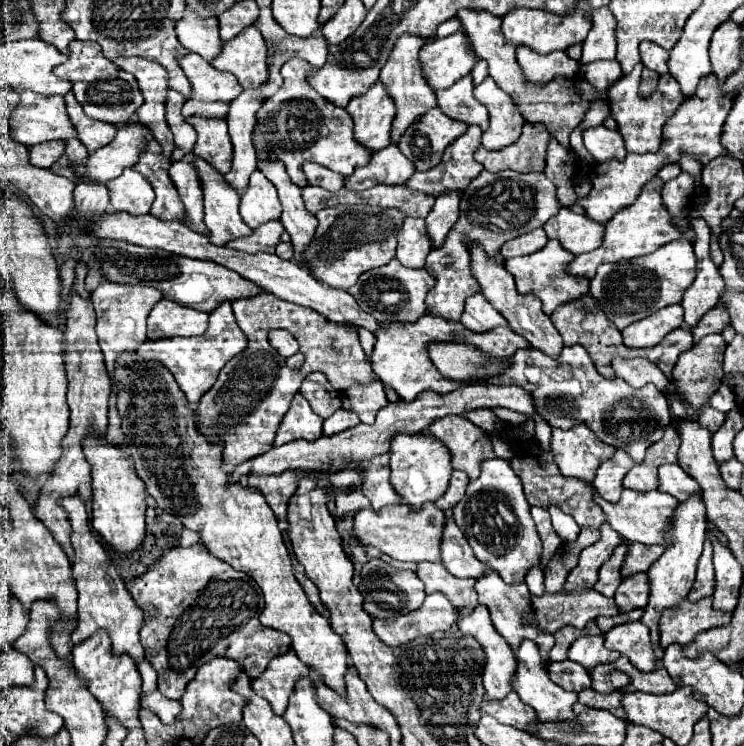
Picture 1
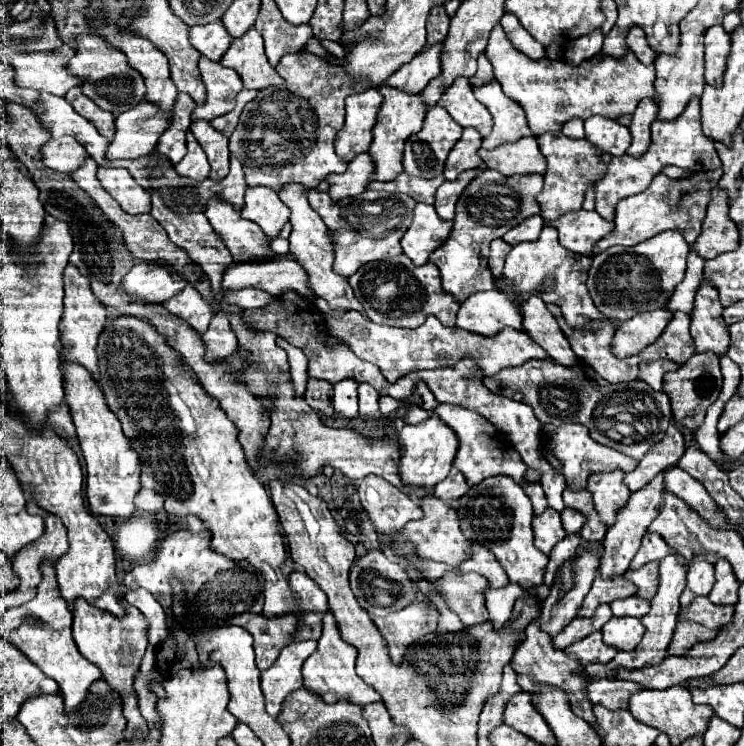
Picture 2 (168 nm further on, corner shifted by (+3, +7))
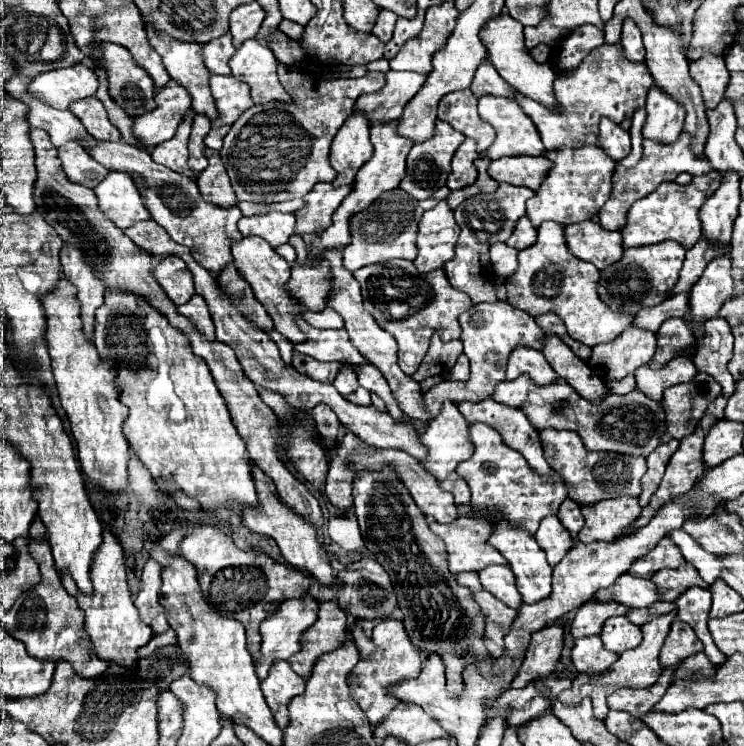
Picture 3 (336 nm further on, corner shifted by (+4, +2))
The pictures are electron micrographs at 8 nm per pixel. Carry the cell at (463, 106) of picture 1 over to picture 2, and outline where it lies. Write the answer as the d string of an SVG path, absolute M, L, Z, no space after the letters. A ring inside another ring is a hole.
M457 77L439 99L439 105L445 107L461 127L475 127L483 137L491 131L491 113L475 99L467 77Z

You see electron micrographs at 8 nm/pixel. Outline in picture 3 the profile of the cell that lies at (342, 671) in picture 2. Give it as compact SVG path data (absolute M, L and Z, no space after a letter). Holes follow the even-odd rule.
M320 602L314 626L310 626L300 638L302 650L288 660L292 670L296 670L296 674L300 674L302 678L308 678L316 658L332 652L344 642L346 624L348 616L338 608L336 602Z

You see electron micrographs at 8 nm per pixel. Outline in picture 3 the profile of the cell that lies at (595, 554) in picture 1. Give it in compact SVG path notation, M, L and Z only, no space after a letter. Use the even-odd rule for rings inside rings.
M560 620L544 630L538 630L532 634L532 642L526 648L522 666L518 668L514 682L510 686L514 688L524 688L530 682L548 676L554 672L556 664L560 662L560 652L562 652L562 636L564 636L564 622Z

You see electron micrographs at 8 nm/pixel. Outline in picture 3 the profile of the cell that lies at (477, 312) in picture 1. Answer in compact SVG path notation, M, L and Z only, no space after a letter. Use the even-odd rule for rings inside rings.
M482 302L472 306L468 312L460 316L462 326L462 344L464 354L470 358L470 378L466 382L454 382L444 380L436 386L432 386L426 394L426 410L430 410L432 416L436 416L442 408L444 400L452 402L482 402L482 398L490 398L494 394L494 388L506 380L506 362L510 352L516 346L528 346L534 350L542 350L542 330L534 322L532 316L526 312L510 306L508 302Z

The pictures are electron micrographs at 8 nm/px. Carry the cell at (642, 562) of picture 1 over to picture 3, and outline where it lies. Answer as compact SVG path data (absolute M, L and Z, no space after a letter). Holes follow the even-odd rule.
M666 536L660 540L660 544L650 550L644 558L636 560L632 566L630 566L630 574L634 576L640 576L640 578L650 578L654 576L658 570L664 570L664 568L678 568L686 564L684 556L680 554L678 546Z

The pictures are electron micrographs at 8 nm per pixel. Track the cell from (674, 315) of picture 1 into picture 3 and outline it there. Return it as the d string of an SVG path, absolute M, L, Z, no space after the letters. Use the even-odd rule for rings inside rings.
M630 326L612 342L594 346L588 366L604 380L622 380L624 376L634 374L642 364L648 364L654 352L656 334Z

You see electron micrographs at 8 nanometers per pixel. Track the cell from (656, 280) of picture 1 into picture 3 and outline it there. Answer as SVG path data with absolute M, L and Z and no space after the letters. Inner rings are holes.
M664 240L652 246L626 248L622 260L602 270L598 294L612 310L630 314L636 314L638 310L648 306L656 306L658 302L664 302L668 298L668 292L674 288L684 262L684 254L686 250L674 240Z

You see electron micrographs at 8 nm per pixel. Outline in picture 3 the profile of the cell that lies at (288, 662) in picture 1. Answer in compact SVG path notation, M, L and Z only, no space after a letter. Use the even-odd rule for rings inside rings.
M286 660L274 662L270 668L268 678L262 682L264 698L276 718L276 724L280 730L284 730L290 722L288 716L288 704L294 696L304 692L304 678L298 676L294 670L290 670L290 664Z

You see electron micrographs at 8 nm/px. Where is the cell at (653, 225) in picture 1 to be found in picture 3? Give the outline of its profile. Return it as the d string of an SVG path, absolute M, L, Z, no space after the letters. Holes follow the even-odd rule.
M710 172L702 176L694 176L688 186L680 186L676 182L664 182L660 184L652 194L632 204L628 212L628 224L622 230L624 246L648 246L656 244L658 240L676 240L686 250L692 248L700 240L700 218L698 212L708 196L714 194L720 186L720 174Z

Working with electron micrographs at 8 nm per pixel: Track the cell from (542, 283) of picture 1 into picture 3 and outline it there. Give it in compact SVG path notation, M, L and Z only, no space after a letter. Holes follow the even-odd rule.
M552 220L542 222L538 228L536 244L518 252L518 262L518 270L510 278L506 278L508 302L514 308L520 308L534 318L546 312L554 312L562 318L570 338L586 346L612 342L620 332L624 332L632 324L632 314L614 312L600 300L600 270L594 264L586 264L584 260L576 258L568 250L562 224Z

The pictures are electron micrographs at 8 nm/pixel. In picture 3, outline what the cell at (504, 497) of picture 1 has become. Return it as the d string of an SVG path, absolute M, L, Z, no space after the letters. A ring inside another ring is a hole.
M496 520L496 528L494 528L494 534L490 538L490 544L508 560L512 572L516 574L516 580L518 580L518 590L522 594L522 600L524 604L534 604L534 602L540 602L544 598L548 598L552 594L552 586L550 586L550 580L552 580L552 568L550 564L546 562L546 556L544 552L540 550L540 546L536 544L536 540L522 528L514 528L510 526L506 520Z

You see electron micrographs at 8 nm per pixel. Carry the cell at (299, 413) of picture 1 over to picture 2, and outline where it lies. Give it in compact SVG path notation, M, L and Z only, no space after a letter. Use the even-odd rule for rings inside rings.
M279 337L279 347L283 347L289 357L289 373L291 373L293 391L297 397L301 397L305 393L305 383L307 383L308 359L303 351L299 351L295 345L287 343L281 337Z

